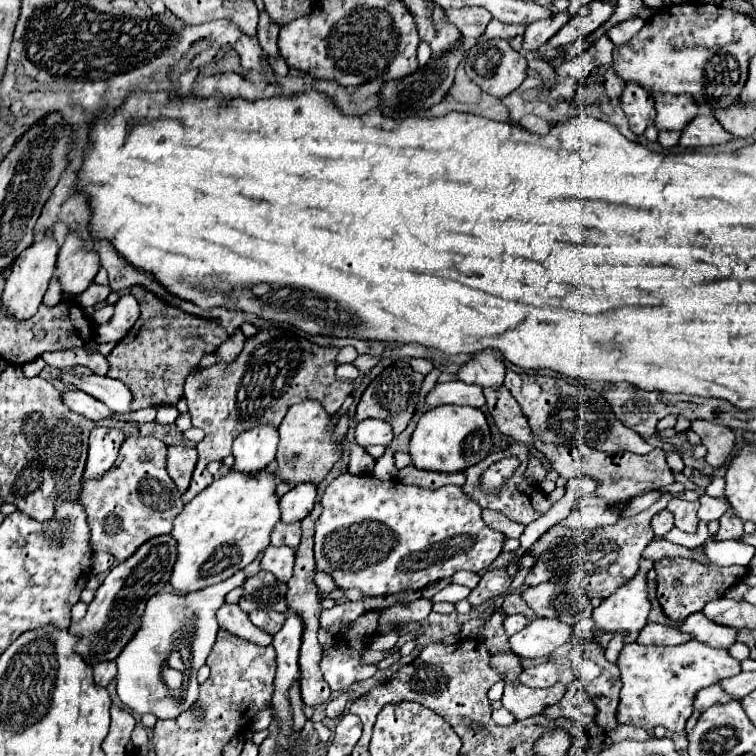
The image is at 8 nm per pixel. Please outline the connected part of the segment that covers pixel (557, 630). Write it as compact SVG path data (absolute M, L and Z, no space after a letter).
M534 618L524 630L510 638L512 652L522 658L548 656L572 638L572 626L556 618Z

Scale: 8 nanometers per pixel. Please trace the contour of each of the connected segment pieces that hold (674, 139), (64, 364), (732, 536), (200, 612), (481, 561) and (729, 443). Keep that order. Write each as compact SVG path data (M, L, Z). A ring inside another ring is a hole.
M664 130L658 134L658 142L662 148L672 148L678 144L678 140L680 140L680 132L666 132Z
M80 348L80 350L62 350L62 352L48 352L42 356L44 362L48 366L54 366L54 368L72 368L72 366L82 366L86 362L86 350Z
M732 508L726 510L726 514L720 518L720 530L718 530L718 538L716 540L736 540L744 534L742 530L742 520L736 518L736 512Z
M240 570L228 580L220 584L212 584L208 588L202 588L198 592L190 592L186 596L176 594L176 592L160 592L152 598L148 598L144 614L140 618L140 628L132 636L132 640L124 646L120 656L116 658L118 664L118 698L134 712L146 714L152 712L156 718L176 718L176 714L188 710L198 696L197 675L200 666L204 666L208 654L212 652L212 646L216 644L216 634L218 634L218 622L216 622L216 612L224 604L224 596L240 586L246 580L246 574ZM178 636L190 638L190 648L192 648L192 674L186 686L178 690L170 690L168 684L162 678L162 664L166 662L168 654L172 652L172 646Z
M344 472L336 480L332 480L320 502L324 510L316 522L316 570L330 574L338 588L344 590L358 588L366 596L386 596L406 590L420 590L436 580L450 578L458 570L480 572L488 568L502 552L504 536L484 524L480 516L482 508L468 496L464 496L458 486L424 490L418 486L402 484L400 480L382 482L372 474L356 476Z
M702 418L692 420L690 428L700 436L702 444L708 448L706 462L710 466L722 466L734 448L734 432L726 426L712 424Z

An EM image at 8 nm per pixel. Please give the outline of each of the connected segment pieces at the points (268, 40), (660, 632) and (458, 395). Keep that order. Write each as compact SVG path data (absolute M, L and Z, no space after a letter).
M266 12L260 14L260 22L258 22L258 42L262 46L262 50L270 56L270 58L278 58L280 56L280 50L276 46L276 40L278 40L278 32L280 32L280 26L276 26L270 16Z
M646 624L638 634L640 644L660 644L660 646L668 646L668 644L682 644L688 642L692 638L684 638L678 636L678 632L670 626L662 626L662 624Z
M452 380L452 382L446 382L446 384L436 384L430 390L430 394L426 396L426 404L430 408L442 406L442 404L458 404L458 406L482 408L486 404L486 398L484 398L480 386L466 384L462 380Z

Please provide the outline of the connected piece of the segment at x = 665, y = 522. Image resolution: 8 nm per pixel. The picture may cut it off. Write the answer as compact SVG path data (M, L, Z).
M660 510L654 518L652 518L652 530L656 536L664 536L666 532L670 532L674 526L672 522L672 512L670 510Z

